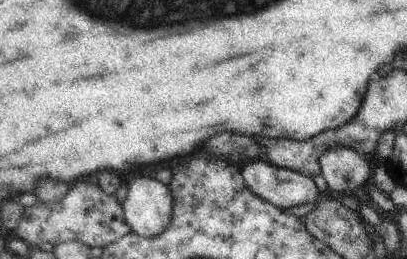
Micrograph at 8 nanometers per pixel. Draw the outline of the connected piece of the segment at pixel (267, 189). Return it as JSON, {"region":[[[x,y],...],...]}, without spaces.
{"region":[[[265,159],[250,162],[242,174],[251,193],[286,211],[323,197],[312,177],[274,166]]]}

